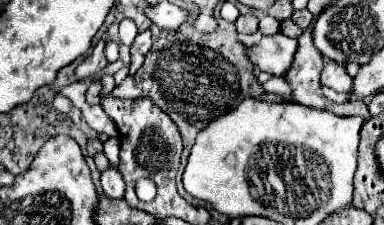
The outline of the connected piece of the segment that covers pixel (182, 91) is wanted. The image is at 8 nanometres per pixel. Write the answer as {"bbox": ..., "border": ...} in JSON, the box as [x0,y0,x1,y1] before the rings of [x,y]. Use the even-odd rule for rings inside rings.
{"bbox":[112,19,284,149],"border":[[[220,19],[218,29],[214,33],[198,33],[196,29],[182,29],[178,33],[162,33],[156,25],[150,25],[152,31],[152,49],[146,55],[144,65],[138,69],[138,73],[134,77],[126,77],[120,85],[114,87],[112,95],[114,97],[148,97],[152,99],[162,111],[166,111],[172,121],[178,125],[180,135],[184,139],[184,149],[190,149],[194,145],[194,137],[196,133],[208,125],[208,121],[232,111],[242,99],[246,97],[256,97],[262,101],[284,101],[284,97],[278,95],[270,95],[262,89],[262,85],[258,83],[258,79],[252,73],[252,61],[246,55],[246,45],[238,41],[238,33],[236,33],[236,25],[228,23],[224,19]],[[184,41],[186,43],[196,43],[200,47],[208,47],[208,49],[184,49]]]}

